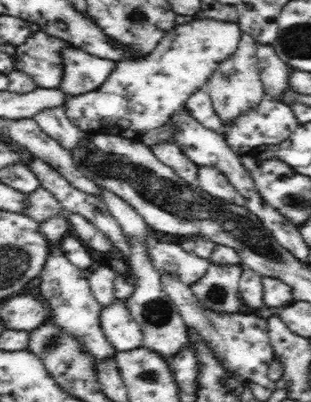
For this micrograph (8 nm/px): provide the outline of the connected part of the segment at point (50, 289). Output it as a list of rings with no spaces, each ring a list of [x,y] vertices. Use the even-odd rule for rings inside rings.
[[[63,213],[51,216],[39,223],[39,231],[43,233],[49,244],[50,254],[46,264],[44,264],[44,270],[41,272],[42,281],[39,285],[38,296],[48,303],[52,312],[51,319],[54,320],[57,328],[62,328],[67,334],[72,335],[72,338],[80,343],[80,347],[86,353],[92,354],[94,370],[97,372],[99,364],[104,359],[115,358],[118,350],[112,346],[112,343],[102,331],[102,325],[100,325],[102,306],[95,300],[87,277],[80,269],[68,261],[68,258],[60,249],[60,242],[64,236],[68,235],[68,230],[70,230],[70,223],[68,217]]]

